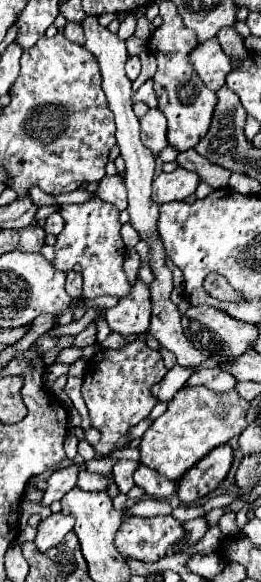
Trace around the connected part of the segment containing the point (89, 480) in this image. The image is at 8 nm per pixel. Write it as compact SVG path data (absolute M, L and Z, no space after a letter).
M81 466L79 480L77 480L77 486L81 486L81 490L107 490L109 484L113 484L113 476L93 474L93 472L87 472L85 466Z

